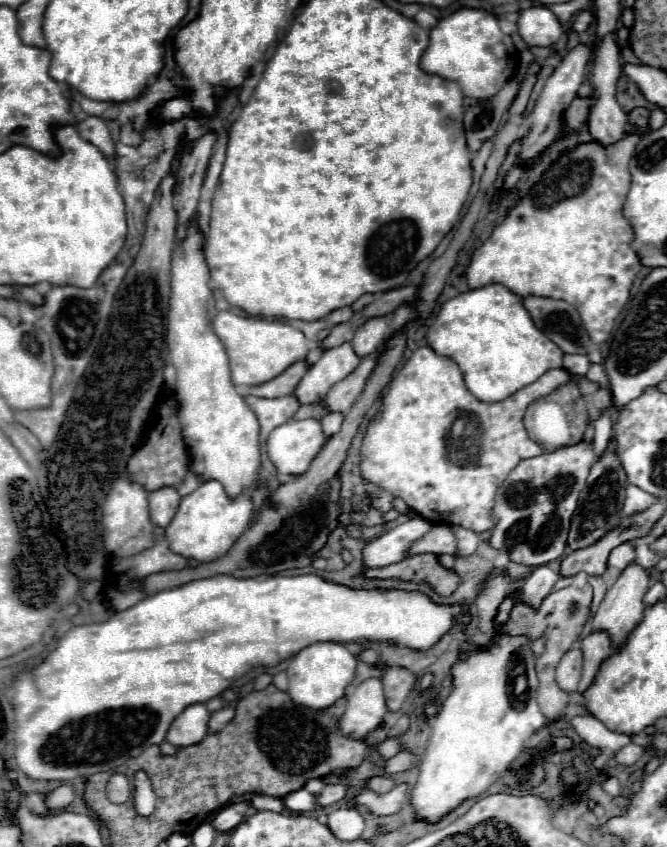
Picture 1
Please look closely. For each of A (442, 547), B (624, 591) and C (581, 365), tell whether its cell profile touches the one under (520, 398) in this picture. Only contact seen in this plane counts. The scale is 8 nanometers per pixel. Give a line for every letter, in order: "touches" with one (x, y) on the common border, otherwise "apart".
A: touches (441, 523)
B: apart
C: touches (566, 370)

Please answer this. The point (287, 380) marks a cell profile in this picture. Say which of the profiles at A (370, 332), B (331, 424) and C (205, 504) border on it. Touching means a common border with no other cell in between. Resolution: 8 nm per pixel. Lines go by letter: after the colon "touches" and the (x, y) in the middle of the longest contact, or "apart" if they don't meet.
A: apart
B: apart
C: apart

